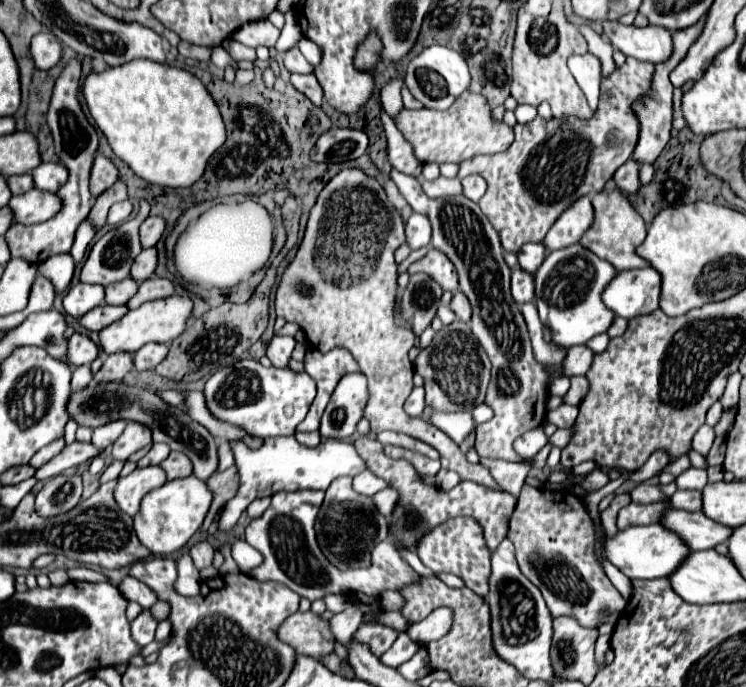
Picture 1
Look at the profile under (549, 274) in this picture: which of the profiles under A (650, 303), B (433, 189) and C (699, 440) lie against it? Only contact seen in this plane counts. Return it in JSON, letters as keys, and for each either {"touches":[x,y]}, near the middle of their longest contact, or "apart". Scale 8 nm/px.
{"A":{"touches":[602,293]},"B":"apart","C":"apart"}

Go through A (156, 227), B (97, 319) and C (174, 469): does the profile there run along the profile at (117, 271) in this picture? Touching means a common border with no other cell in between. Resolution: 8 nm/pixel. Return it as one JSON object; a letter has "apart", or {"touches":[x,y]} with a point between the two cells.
{"A":{"touches":[138,232]},"B":"apart","C":"apart"}

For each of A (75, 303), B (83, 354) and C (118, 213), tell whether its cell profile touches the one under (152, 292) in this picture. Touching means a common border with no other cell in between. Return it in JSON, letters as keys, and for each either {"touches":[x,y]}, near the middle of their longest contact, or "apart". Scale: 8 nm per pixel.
{"A":"apart","B":"apart","C":"apart"}

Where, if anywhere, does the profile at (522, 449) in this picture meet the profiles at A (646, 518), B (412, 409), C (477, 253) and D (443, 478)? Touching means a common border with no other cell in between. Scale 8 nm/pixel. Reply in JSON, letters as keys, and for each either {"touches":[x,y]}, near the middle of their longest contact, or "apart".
{"A":"apart","B":"apart","C":{"touches":[519,436]},"D":"apart"}

